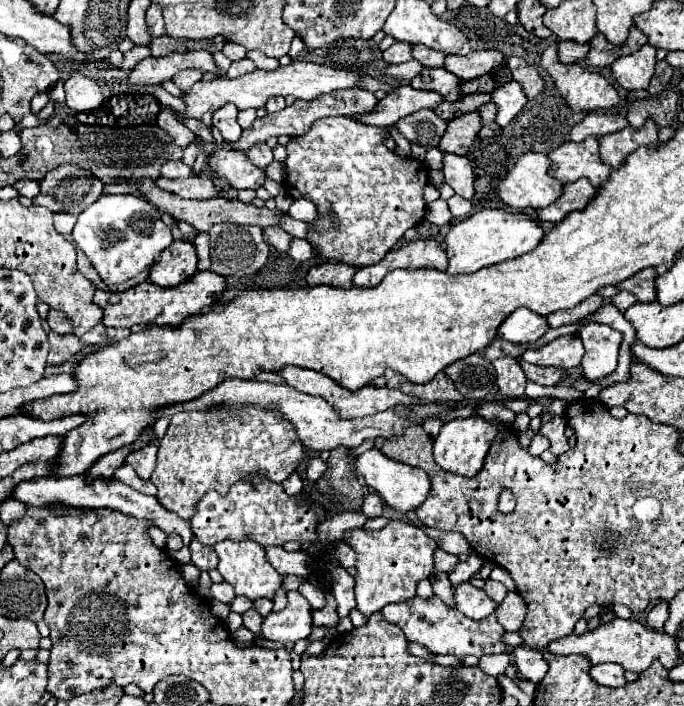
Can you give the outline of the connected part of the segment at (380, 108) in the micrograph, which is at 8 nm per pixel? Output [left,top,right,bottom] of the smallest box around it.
[355,85,443,125]

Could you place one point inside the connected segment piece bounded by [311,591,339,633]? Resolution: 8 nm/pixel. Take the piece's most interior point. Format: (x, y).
(327, 615)

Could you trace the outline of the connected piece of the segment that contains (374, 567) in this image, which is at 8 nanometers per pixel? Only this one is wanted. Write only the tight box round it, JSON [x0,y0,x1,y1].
[347,521,437,617]

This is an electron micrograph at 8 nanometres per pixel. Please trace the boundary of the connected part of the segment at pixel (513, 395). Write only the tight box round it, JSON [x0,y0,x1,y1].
[493,357,525,399]

